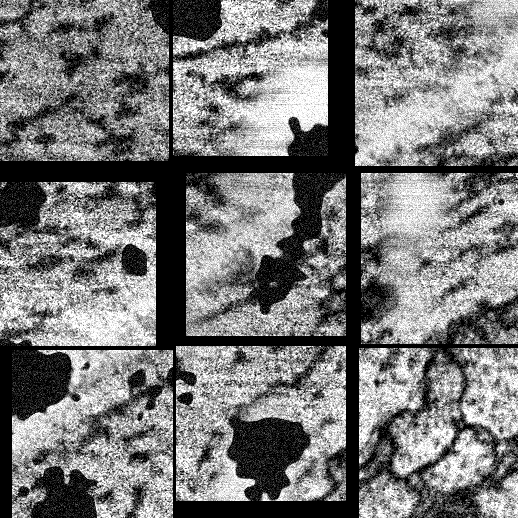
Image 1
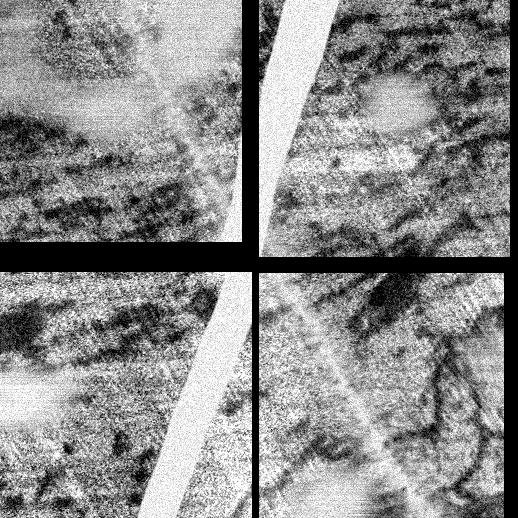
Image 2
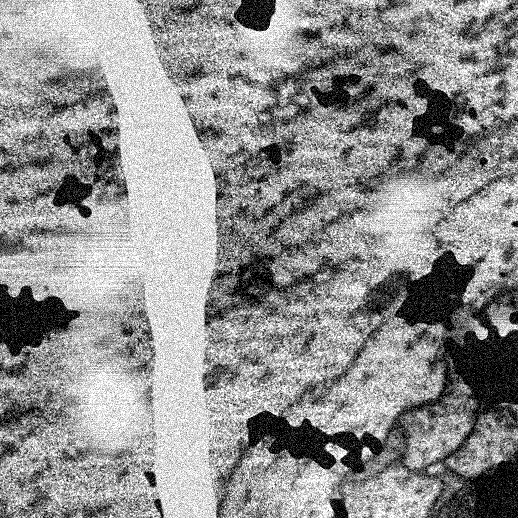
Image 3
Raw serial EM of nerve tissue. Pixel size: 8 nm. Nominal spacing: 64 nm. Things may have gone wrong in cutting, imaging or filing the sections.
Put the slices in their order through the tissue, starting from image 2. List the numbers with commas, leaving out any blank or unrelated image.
2, 3, 1

